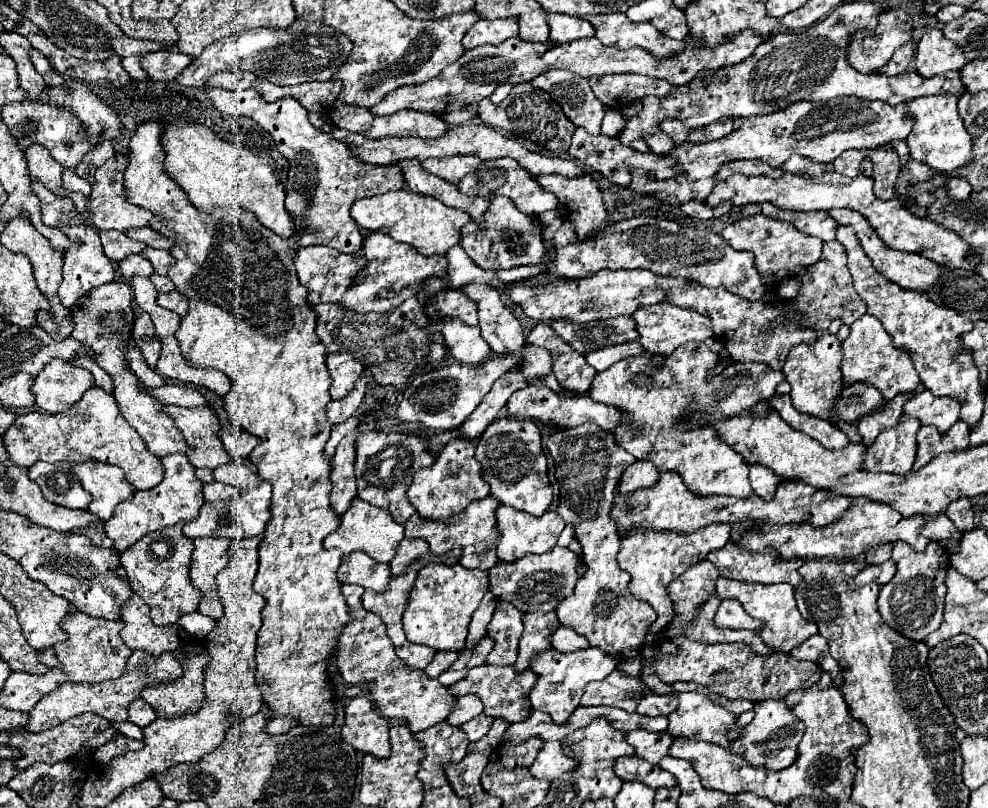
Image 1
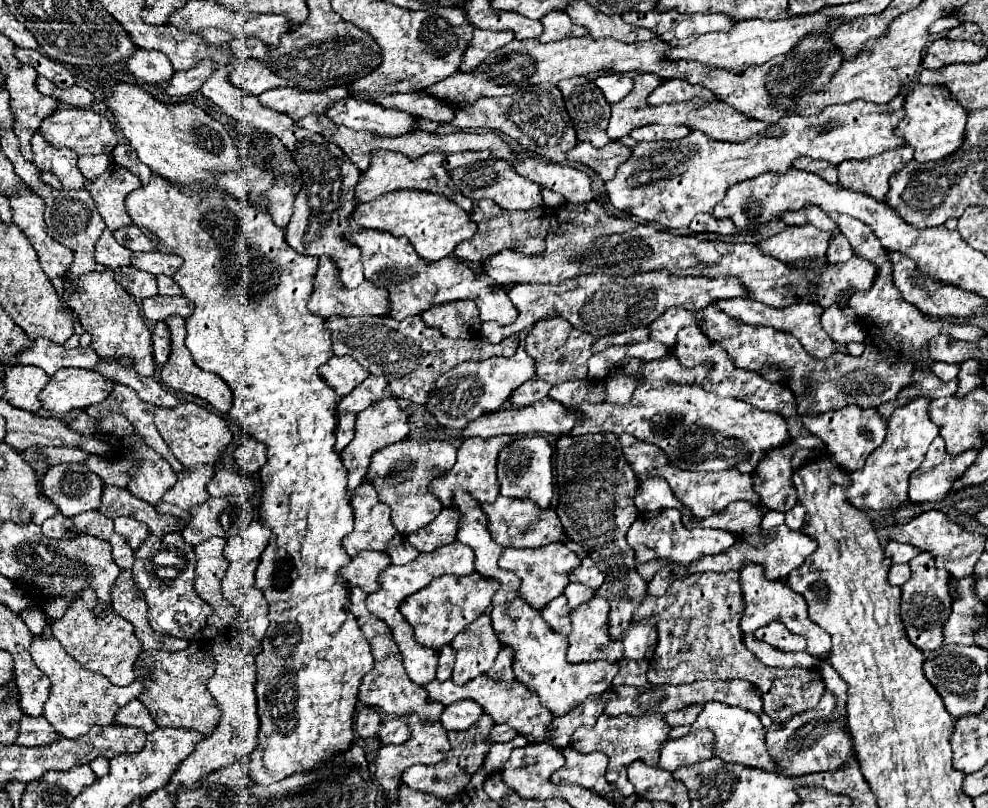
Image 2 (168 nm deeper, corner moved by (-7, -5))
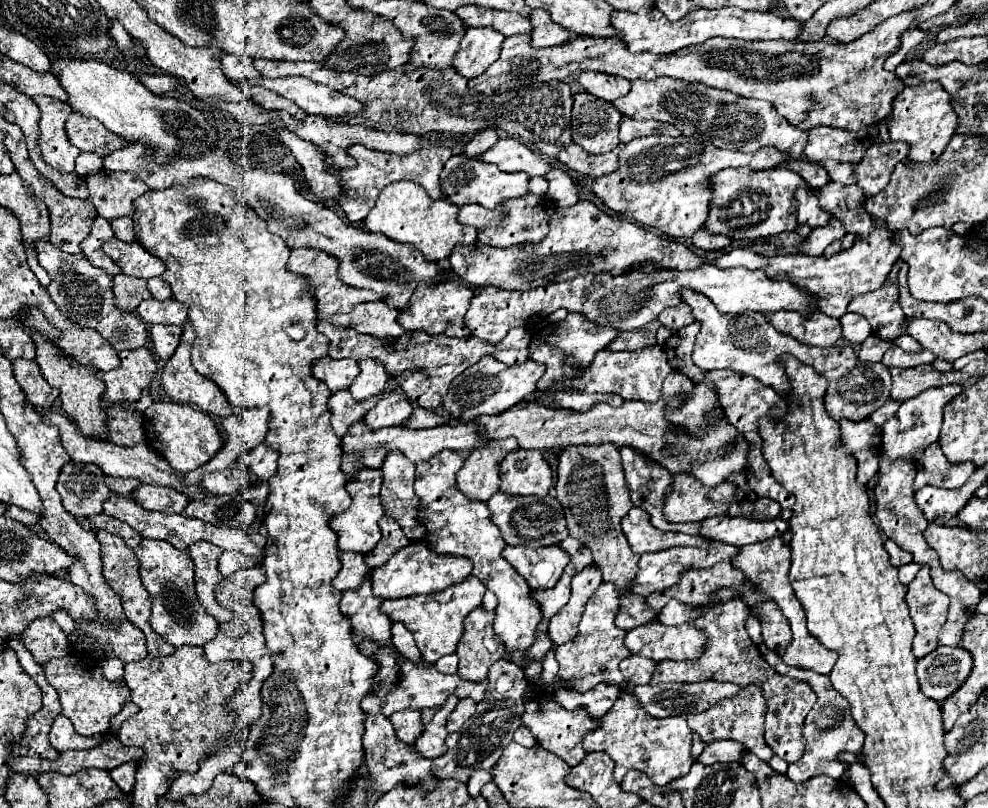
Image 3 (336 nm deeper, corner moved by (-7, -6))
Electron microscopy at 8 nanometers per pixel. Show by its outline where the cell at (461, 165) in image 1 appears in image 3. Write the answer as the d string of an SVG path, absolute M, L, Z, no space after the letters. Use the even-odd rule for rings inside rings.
M485 128L485 130L481 130L481 132L477 132L473 138L471 138L471 142L467 142L467 146L465 146L465 154L467 156L471 156L471 158L475 158L475 156L479 156L481 152L485 152L485 150L489 150L495 142L497 142L497 132L495 132L495 128Z

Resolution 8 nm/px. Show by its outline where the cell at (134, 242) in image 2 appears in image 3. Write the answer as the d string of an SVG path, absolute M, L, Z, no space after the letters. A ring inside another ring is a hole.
M127 216L115 218L115 220L111 220L111 226L113 226L113 232L119 240L123 240L123 242L133 242L135 240L133 220L131 218L127 218Z

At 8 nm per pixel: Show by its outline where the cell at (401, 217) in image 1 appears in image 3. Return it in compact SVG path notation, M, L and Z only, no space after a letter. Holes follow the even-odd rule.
M391 182L377 198L375 208L365 218L369 232L385 234L389 240L415 246L425 260L437 262L449 256L457 244L471 244L477 240L477 230L457 222L459 208L449 200L431 200L427 192L413 182Z

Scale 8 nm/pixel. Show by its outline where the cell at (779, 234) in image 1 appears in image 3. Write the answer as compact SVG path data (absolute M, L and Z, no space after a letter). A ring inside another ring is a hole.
M831 218L827 226L823 228L813 228L811 236L801 244L801 252L809 256L821 256L825 246L833 244L835 240L841 240L845 236L845 228L837 218Z

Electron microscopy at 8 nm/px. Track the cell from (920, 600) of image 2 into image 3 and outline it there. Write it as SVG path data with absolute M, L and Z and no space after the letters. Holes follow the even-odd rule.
M923 566L917 578L909 584L905 602L911 610L911 620L917 630L913 654L915 658L923 658L937 648L937 632L941 632L941 624L945 624L949 608L949 598L933 586L929 566Z

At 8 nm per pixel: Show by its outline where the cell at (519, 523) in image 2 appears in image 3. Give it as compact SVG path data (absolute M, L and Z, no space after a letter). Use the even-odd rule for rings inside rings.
M497 492L489 500L489 508L493 510L493 522L501 530L501 536L507 544L521 544L521 546L553 546L559 544L569 536L567 522L563 516L563 506L555 496L509 496Z

